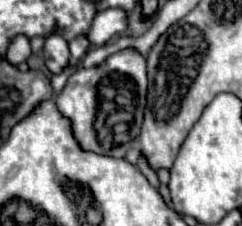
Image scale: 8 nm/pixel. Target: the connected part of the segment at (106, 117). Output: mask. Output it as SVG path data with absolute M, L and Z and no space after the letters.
M133 49L107 57L101 65L75 71L57 97L59 113L71 121L75 141L83 151L123 159L139 137L143 97L147 93L145 57Z

